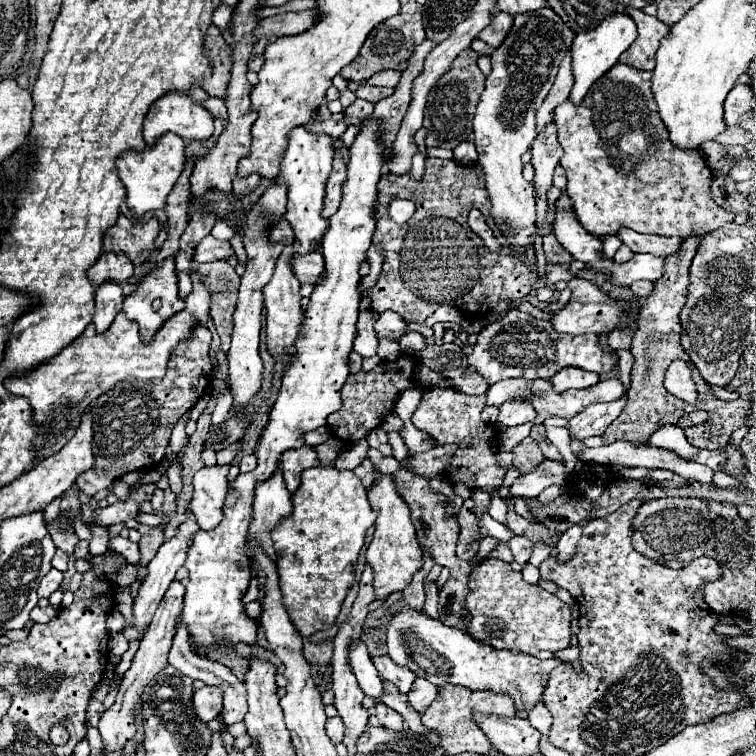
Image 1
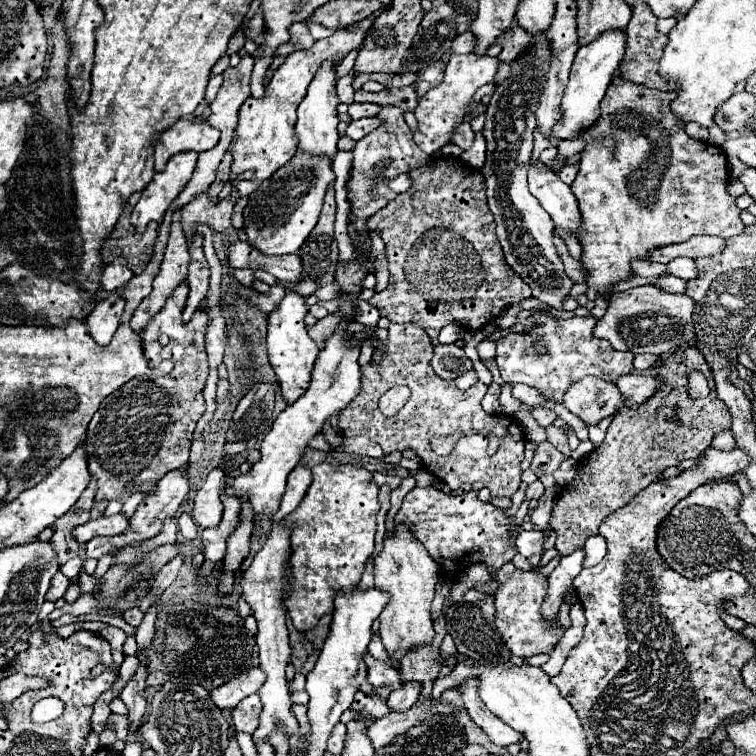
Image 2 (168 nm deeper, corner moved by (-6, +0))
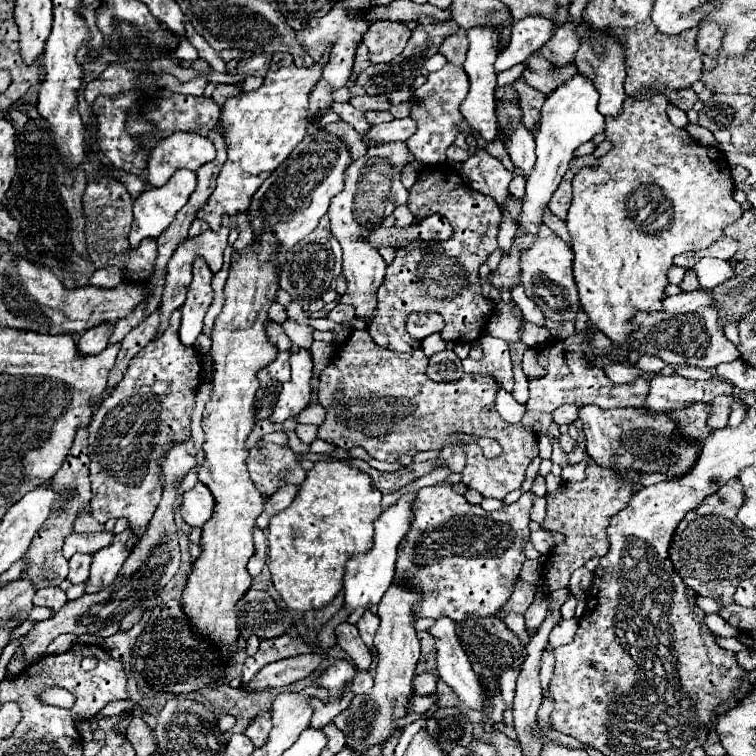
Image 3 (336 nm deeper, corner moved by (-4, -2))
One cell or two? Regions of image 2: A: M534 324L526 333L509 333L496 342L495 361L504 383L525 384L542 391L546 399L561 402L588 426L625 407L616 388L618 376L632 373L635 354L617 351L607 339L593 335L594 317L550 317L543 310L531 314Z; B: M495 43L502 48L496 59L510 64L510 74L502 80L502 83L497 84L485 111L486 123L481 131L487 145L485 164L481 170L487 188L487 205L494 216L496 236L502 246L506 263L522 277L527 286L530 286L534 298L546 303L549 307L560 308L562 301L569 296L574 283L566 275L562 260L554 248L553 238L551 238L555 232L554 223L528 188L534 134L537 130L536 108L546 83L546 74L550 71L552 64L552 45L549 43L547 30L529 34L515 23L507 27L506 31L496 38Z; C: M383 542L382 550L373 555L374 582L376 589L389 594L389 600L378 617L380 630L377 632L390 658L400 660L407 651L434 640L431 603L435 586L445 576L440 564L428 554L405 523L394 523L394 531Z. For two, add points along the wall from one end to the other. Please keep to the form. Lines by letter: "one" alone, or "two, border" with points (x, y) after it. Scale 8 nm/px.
A: two, border (614, 383), (596, 375), (584, 375), (577, 378), (564, 391), (561, 401)
B: two, border (532, 34), (531, 41), (508, 62)
C: one

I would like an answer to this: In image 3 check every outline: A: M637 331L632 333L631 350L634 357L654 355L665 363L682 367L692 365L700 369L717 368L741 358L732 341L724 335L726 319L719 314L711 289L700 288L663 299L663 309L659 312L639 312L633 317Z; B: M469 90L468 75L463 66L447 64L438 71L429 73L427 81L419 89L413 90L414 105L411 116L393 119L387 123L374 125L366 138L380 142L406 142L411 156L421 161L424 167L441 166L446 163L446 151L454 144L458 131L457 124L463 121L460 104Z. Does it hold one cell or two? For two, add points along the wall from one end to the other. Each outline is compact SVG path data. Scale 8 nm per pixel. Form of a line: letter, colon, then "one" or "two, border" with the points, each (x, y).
A: one
B: two, border (411, 116), (416, 124), (416, 128), (406, 141)

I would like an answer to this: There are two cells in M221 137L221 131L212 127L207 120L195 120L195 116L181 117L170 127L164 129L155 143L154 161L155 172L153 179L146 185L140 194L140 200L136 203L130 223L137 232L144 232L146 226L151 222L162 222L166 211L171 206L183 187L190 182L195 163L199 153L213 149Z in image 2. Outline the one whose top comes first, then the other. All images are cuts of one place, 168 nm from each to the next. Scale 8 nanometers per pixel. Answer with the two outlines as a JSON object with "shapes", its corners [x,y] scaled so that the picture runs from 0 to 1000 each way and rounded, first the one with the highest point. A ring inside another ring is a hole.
{"shapes":[[[[258,153],[239,155],[217,171],[205,189],[205,225],[216,225],[221,210],[233,202],[257,198],[262,202],[282,197],[292,181],[292,173],[280,168],[274,159],[258,159]]],[[[257,198],[233,202],[221,210],[216,225],[205,225],[171,287],[181,307],[190,307],[200,292],[214,294],[226,269],[251,241],[262,204]]]]}

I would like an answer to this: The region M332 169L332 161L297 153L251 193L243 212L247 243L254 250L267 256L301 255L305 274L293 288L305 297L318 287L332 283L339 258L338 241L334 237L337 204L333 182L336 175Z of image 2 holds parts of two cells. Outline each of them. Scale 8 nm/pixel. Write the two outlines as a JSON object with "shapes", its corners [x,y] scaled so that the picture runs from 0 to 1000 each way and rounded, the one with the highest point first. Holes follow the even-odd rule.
{"shapes":[[[[393,202],[378,220],[347,241],[329,259],[321,280],[327,321],[353,339],[394,336],[422,292],[431,249],[443,239],[439,224],[439,213]]],[[[437,243],[431,249],[422,292],[394,332],[403,349],[403,362],[388,381],[403,393],[413,390],[421,380],[439,374],[442,368],[443,349],[448,341],[447,319],[442,313],[446,279],[442,257],[442,243]]]]}

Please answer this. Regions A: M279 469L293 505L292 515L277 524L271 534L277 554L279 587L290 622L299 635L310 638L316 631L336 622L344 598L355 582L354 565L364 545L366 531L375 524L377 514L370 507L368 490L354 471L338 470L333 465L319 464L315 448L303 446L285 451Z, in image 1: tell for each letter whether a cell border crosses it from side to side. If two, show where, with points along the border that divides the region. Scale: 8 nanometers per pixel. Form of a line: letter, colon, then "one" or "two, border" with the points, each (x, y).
A: two, border (319, 464), (306, 468), (301, 473), (300, 484), (292, 494)

